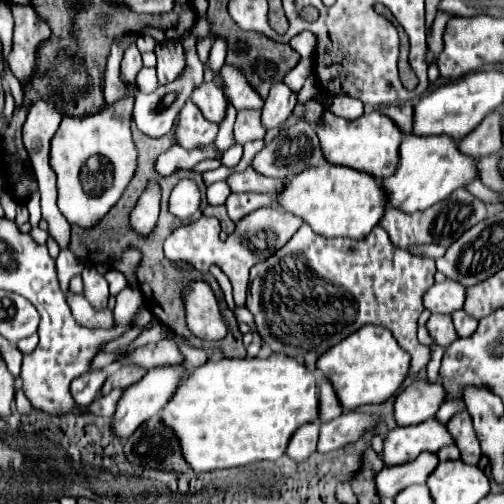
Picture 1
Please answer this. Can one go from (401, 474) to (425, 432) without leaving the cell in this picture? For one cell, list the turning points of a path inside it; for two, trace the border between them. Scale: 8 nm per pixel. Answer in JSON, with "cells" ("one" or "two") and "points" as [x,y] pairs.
{"cells":"two","points":[[391,466],[408,464],[410,461],[415,461],[416,457],[419,457],[422,453],[425,452],[437,454]]}

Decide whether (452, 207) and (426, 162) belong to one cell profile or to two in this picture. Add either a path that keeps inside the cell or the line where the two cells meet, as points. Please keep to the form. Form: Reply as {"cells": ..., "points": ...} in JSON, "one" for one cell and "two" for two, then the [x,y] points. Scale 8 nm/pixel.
{"cells":"two","points":[[410,213],[424,211],[424,209],[428,209],[428,207],[447,199],[458,189],[467,188]]}

